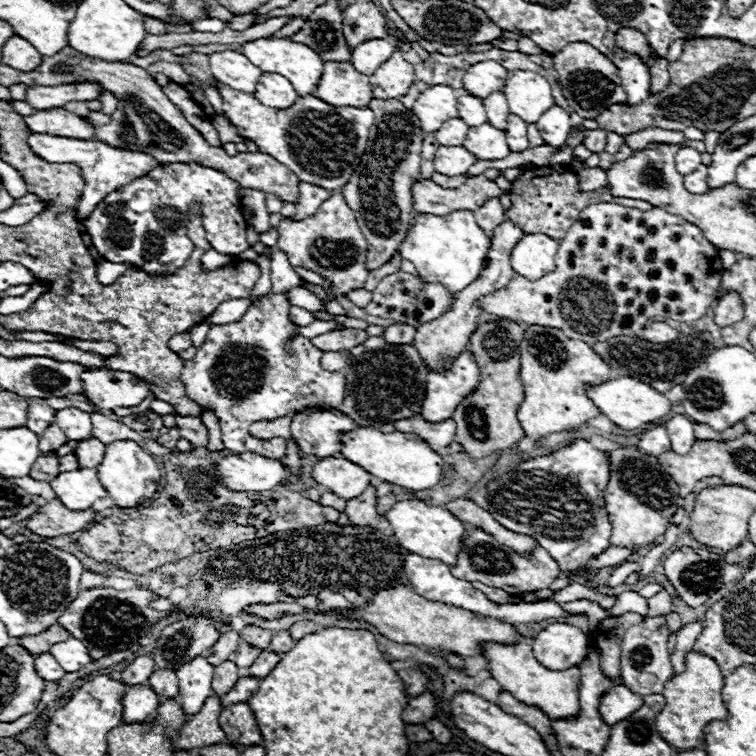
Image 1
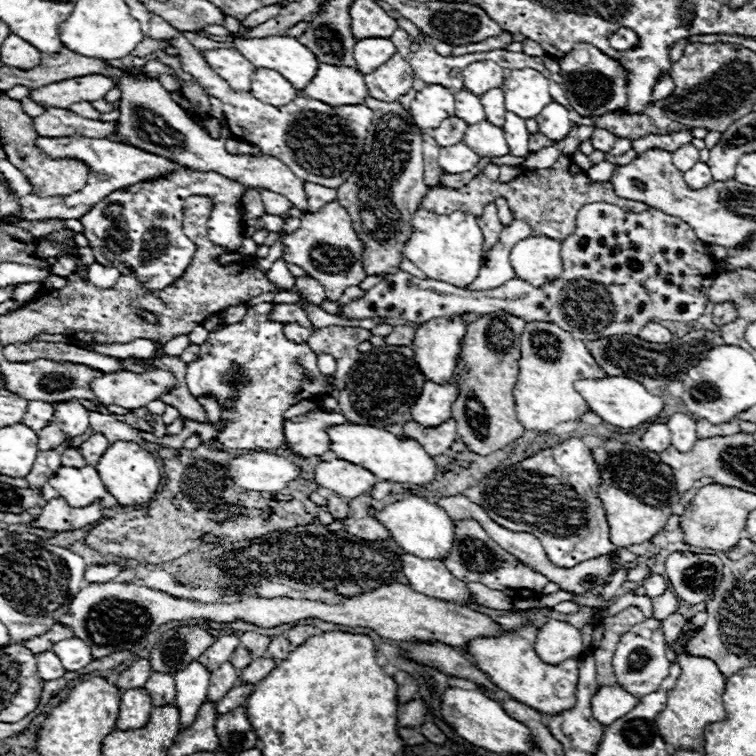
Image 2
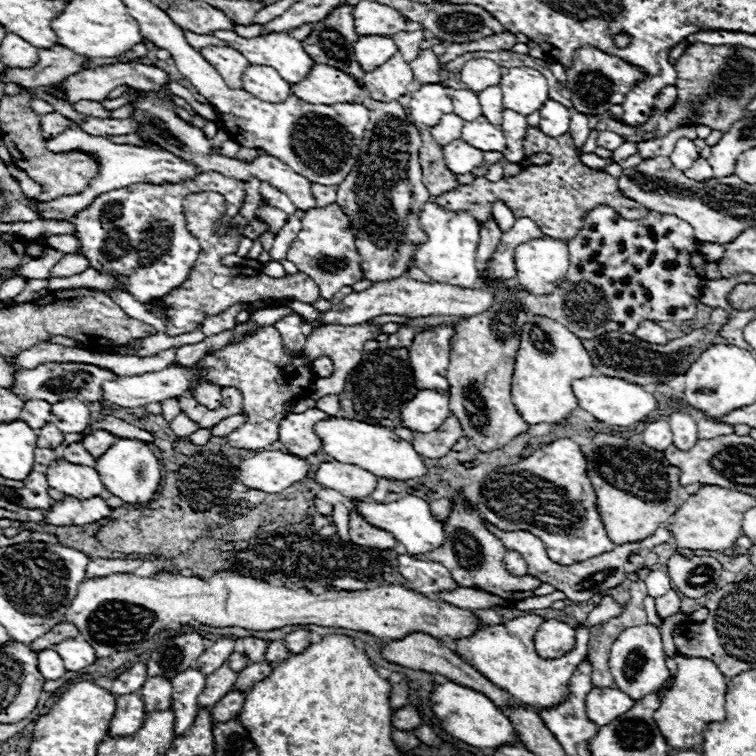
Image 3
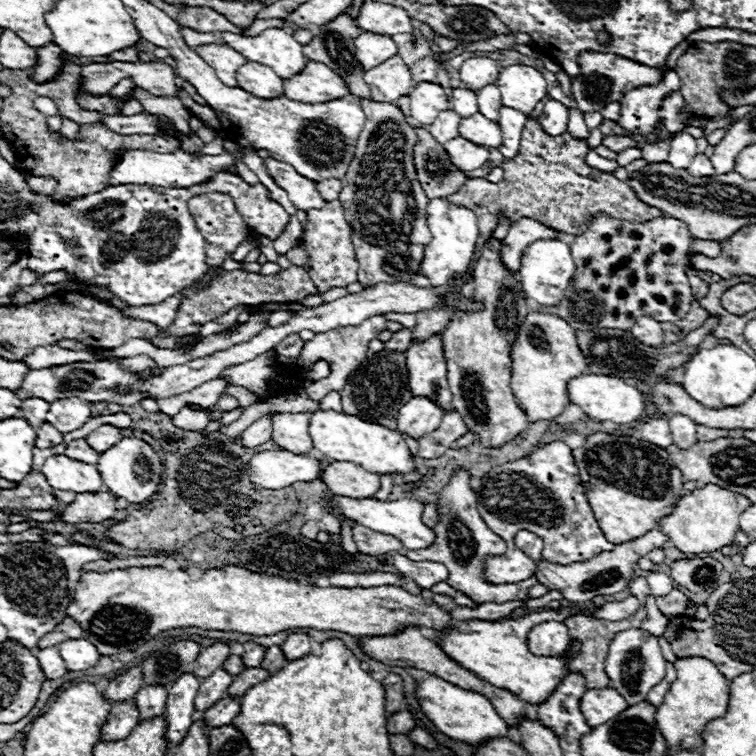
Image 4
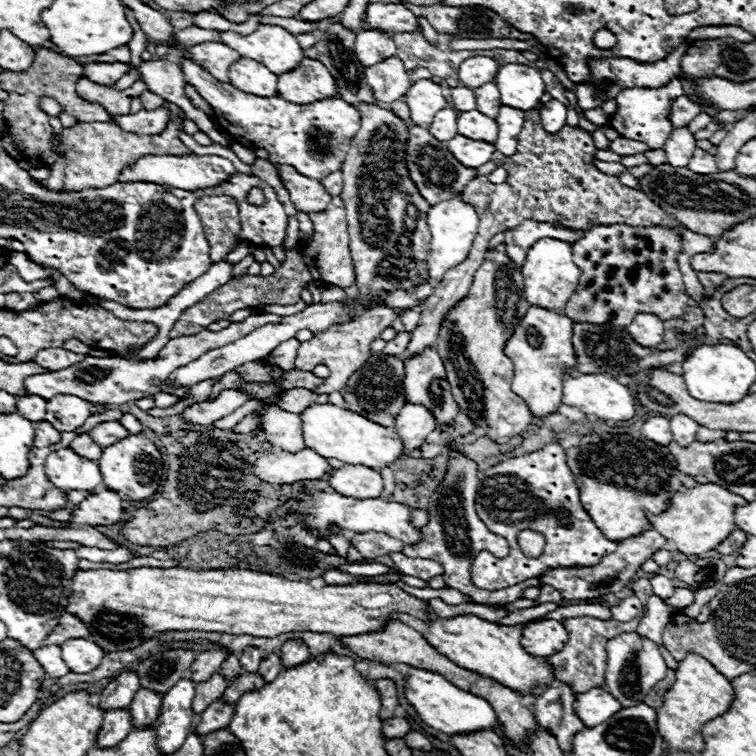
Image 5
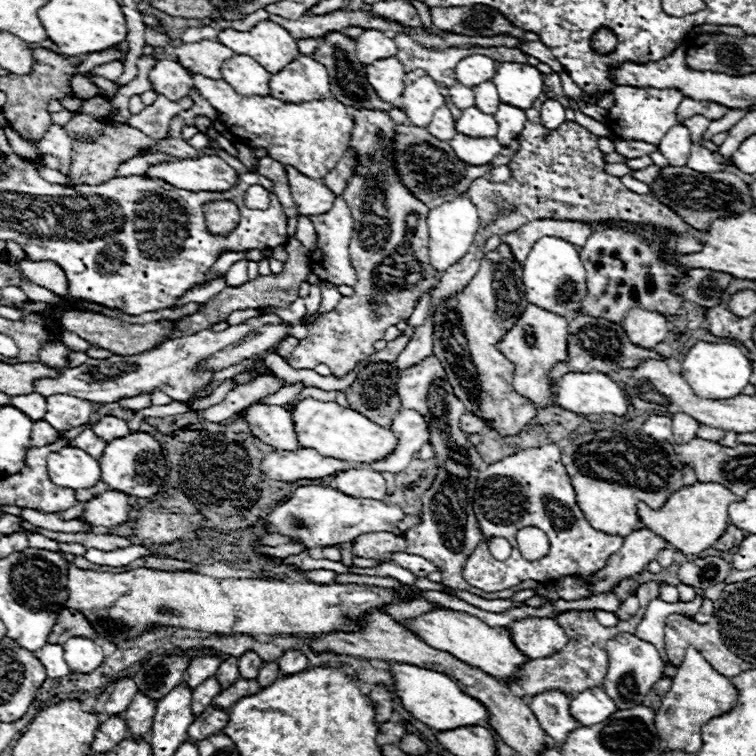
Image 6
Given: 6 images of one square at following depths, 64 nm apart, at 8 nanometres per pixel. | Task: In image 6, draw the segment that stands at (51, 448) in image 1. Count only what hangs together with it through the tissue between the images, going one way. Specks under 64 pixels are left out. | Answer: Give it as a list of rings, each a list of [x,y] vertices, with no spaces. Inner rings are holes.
[[[38,420],[32,426],[32,446],[46,446],[60,438],[58,430],[54,430],[46,420]]]

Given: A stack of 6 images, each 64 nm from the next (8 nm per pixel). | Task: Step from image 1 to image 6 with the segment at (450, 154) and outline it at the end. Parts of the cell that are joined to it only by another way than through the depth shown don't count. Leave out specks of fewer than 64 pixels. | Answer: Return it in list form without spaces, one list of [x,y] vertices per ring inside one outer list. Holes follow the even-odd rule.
[[[456,134],[450,140],[450,146],[462,162],[472,166],[488,164],[502,148],[496,138],[468,138],[464,134]]]

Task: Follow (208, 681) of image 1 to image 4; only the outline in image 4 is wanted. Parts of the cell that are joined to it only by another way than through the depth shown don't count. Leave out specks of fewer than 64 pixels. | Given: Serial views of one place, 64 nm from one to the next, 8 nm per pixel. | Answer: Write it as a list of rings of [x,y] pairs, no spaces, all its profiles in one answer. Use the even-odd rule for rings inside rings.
[[[192,672],[182,674],[168,690],[168,704],[166,704],[166,720],[168,720],[168,744],[174,746],[184,740],[188,728],[192,724],[194,714],[194,698],[200,688],[200,678]]]

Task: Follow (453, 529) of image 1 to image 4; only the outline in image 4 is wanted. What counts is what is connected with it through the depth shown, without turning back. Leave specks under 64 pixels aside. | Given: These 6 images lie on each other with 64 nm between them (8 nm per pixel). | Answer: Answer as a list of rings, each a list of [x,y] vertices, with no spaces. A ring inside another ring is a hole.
[[[338,496],[336,498],[338,506],[334,510],[334,514],[338,516],[338,512],[342,512],[350,522],[358,522],[370,530],[382,532],[382,534],[390,534],[394,538],[398,538],[402,542],[404,548],[408,550],[420,550],[420,548],[428,548],[430,544],[434,544],[434,530],[430,526],[426,526],[422,522],[422,510],[424,504],[412,498],[402,498],[402,500],[394,500],[394,502],[382,502],[376,498],[366,498],[366,500],[358,500],[358,498],[344,498]]]

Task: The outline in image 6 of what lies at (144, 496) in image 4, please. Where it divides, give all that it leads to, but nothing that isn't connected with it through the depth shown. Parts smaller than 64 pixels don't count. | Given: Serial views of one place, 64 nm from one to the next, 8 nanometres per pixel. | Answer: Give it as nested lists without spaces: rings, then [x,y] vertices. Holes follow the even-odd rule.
[[[146,432],[128,434],[124,438],[116,438],[116,440],[108,442],[108,446],[98,462],[100,462],[100,470],[102,470],[102,482],[106,482],[112,490],[124,492],[134,498],[150,498],[150,496],[158,494],[158,490],[164,484],[164,478],[168,474],[160,444]]]

